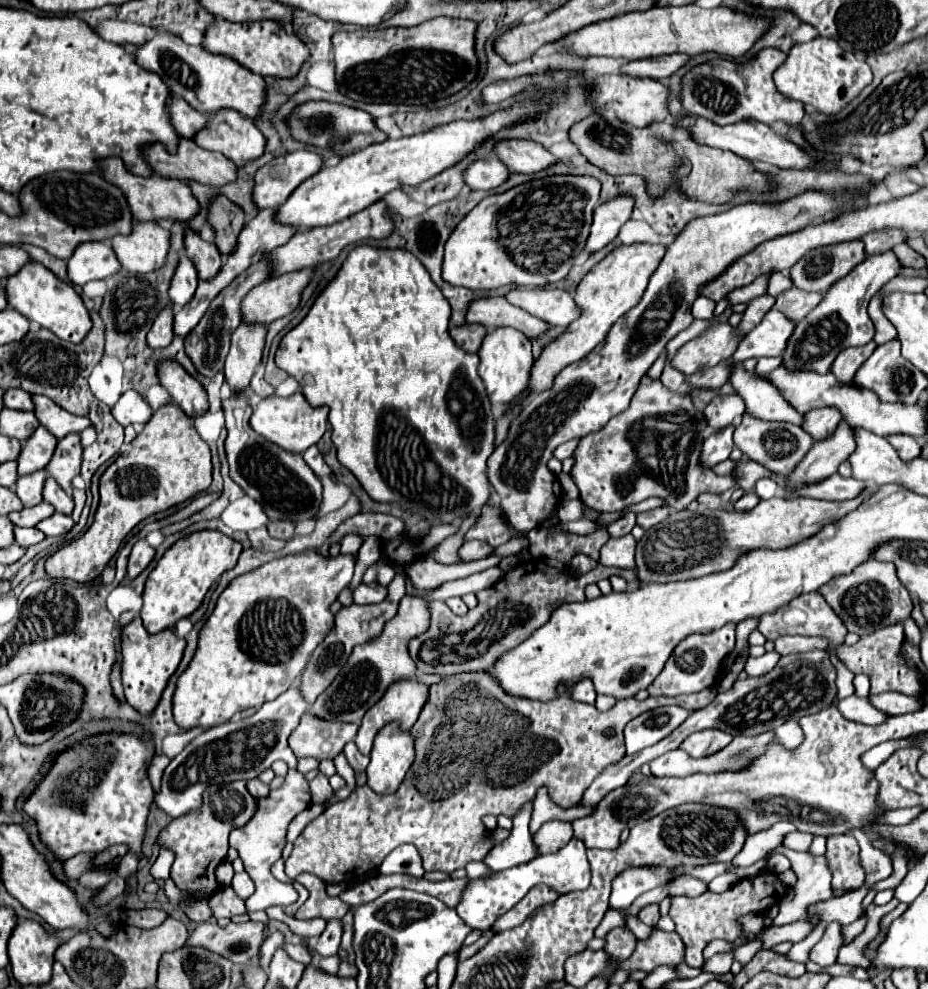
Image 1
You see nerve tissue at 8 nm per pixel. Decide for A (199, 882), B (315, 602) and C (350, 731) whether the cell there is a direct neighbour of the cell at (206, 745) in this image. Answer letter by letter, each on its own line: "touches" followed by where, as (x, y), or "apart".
A: touches (204, 792)
B: touches (278, 695)
C: touches (292, 731)

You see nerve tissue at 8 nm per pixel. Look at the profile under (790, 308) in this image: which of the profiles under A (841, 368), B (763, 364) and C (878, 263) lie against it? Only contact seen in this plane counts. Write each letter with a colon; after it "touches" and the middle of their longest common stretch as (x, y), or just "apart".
A: apart
B: apart
C: touches (812, 309)

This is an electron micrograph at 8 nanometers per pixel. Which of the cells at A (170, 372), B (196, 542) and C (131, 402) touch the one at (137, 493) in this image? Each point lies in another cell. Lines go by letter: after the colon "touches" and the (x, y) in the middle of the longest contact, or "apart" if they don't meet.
A: touches (181, 409)
B: apart
C: touches (149, 418)

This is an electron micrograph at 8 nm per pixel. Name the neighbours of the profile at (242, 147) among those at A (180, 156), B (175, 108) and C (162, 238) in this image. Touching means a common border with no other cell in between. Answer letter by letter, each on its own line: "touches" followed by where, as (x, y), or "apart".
A: touches (215, 151)
B: touches (202, 128)
C: apart

